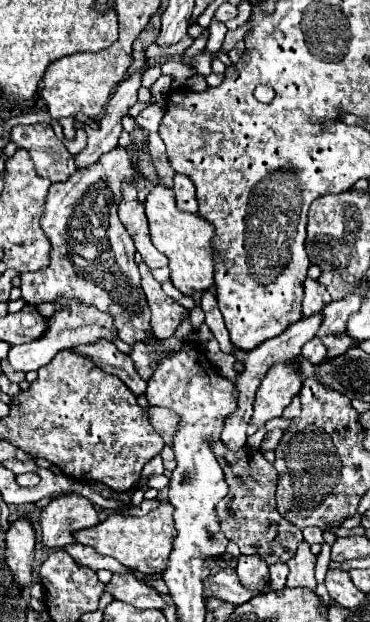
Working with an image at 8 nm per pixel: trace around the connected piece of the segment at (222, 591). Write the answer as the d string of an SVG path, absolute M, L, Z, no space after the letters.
M225 571L217 573L215 577L207 577L205 579L205 599L209 595L215 595L221 601L229 601L235 605L241 605L245 601L249 601L253 595L261 595L271 591L269 583L265 583L263 591L249 591L247 587L241 587L241 581L237 579L237 575L229 575Z

